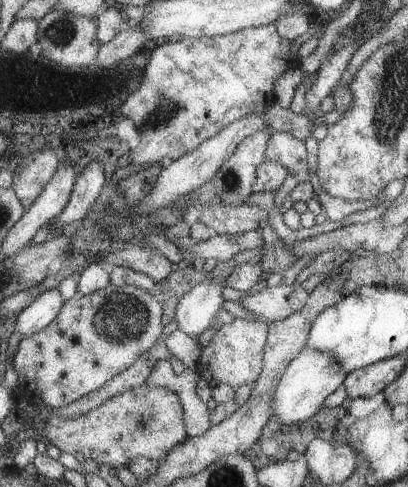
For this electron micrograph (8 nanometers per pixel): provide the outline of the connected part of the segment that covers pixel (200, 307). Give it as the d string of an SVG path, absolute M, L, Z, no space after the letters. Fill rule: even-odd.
M205 280L181 297L174 316L178 329L196 338L209 329L224 301L221 293L223 287L223 284Z

